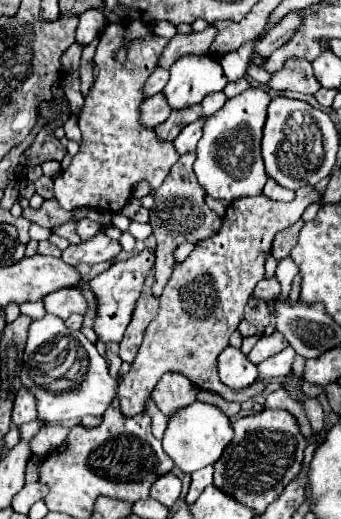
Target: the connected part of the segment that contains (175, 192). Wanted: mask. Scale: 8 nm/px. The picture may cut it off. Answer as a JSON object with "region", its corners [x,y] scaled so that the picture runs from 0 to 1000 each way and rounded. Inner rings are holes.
{"region":[[[572,295],[531,299],[525,310],[501,322],[484,353],[449,368],[455,395],[437,403],[437,430],[449,437],[449,457],[460,461],[460,484],[455,484],[455,549],[449,549],[449,568],[472,572],[472,561],[484,557],[501,526],[507,526],[507,487],[513,480],[554,464],[554,468],[584,468],[589,461],[613,461],[648,441],[648,418],[625,410],[601,395],[601,368],[584,360],[572,333],[566,333],[566,310]]]}

